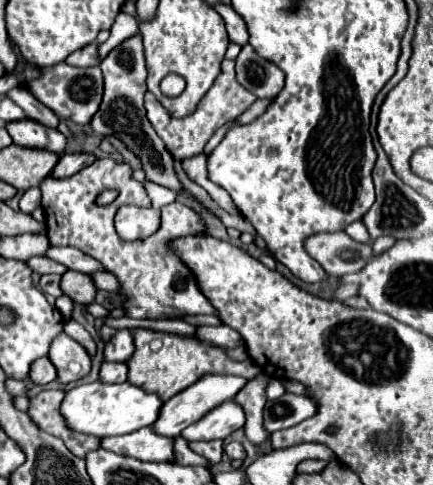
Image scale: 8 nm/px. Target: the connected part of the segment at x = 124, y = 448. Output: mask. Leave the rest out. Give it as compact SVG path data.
M151 427L139 429L125 437L105 437L103 447L115 453L137 457L143 461L173 461L173 437L155 433Z

